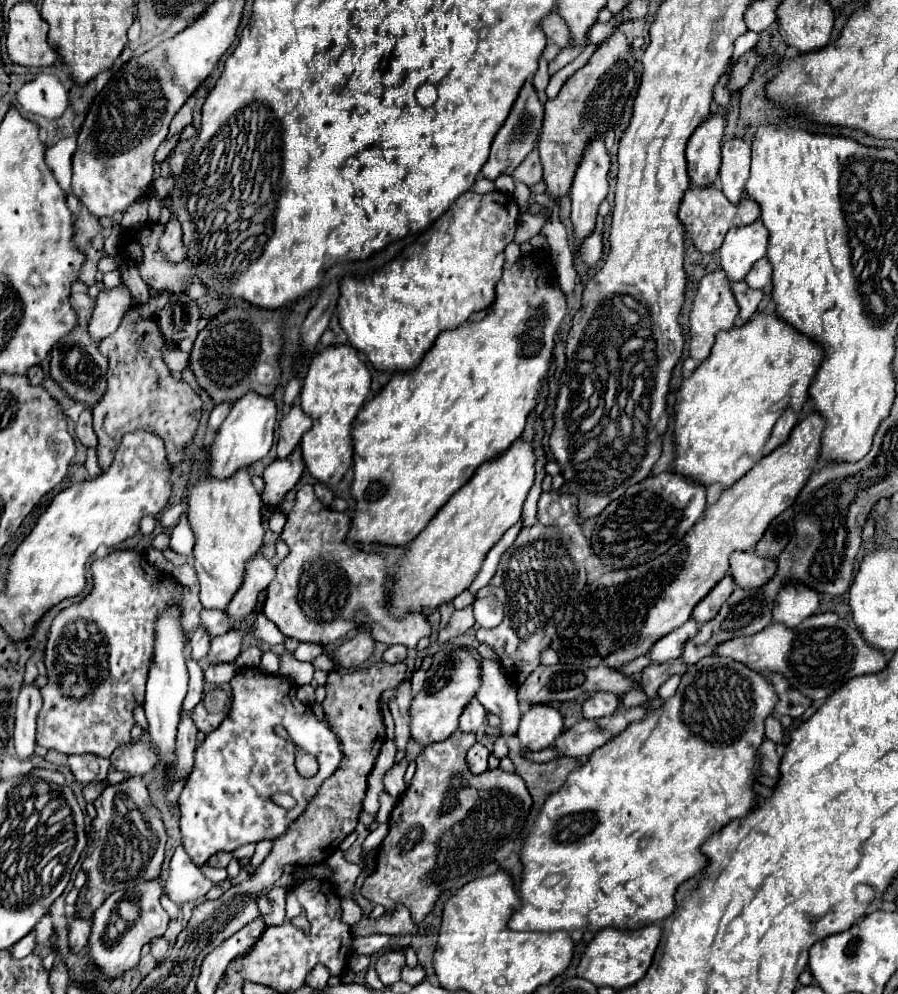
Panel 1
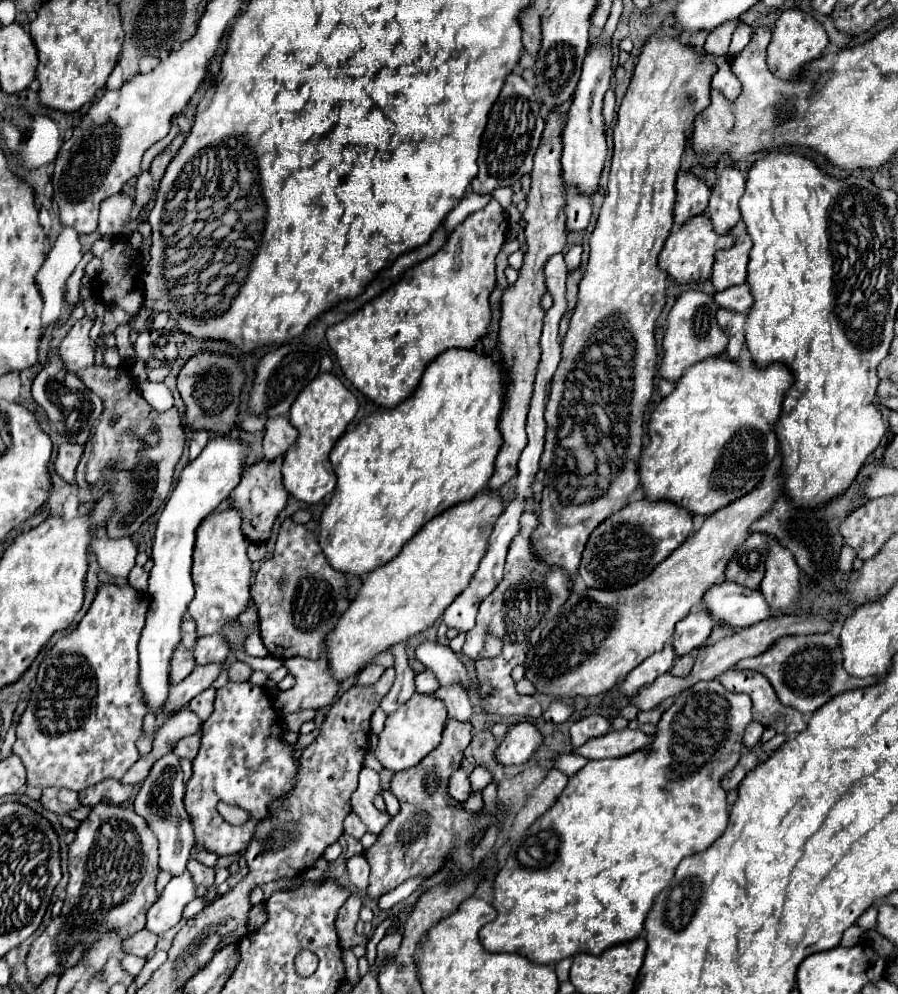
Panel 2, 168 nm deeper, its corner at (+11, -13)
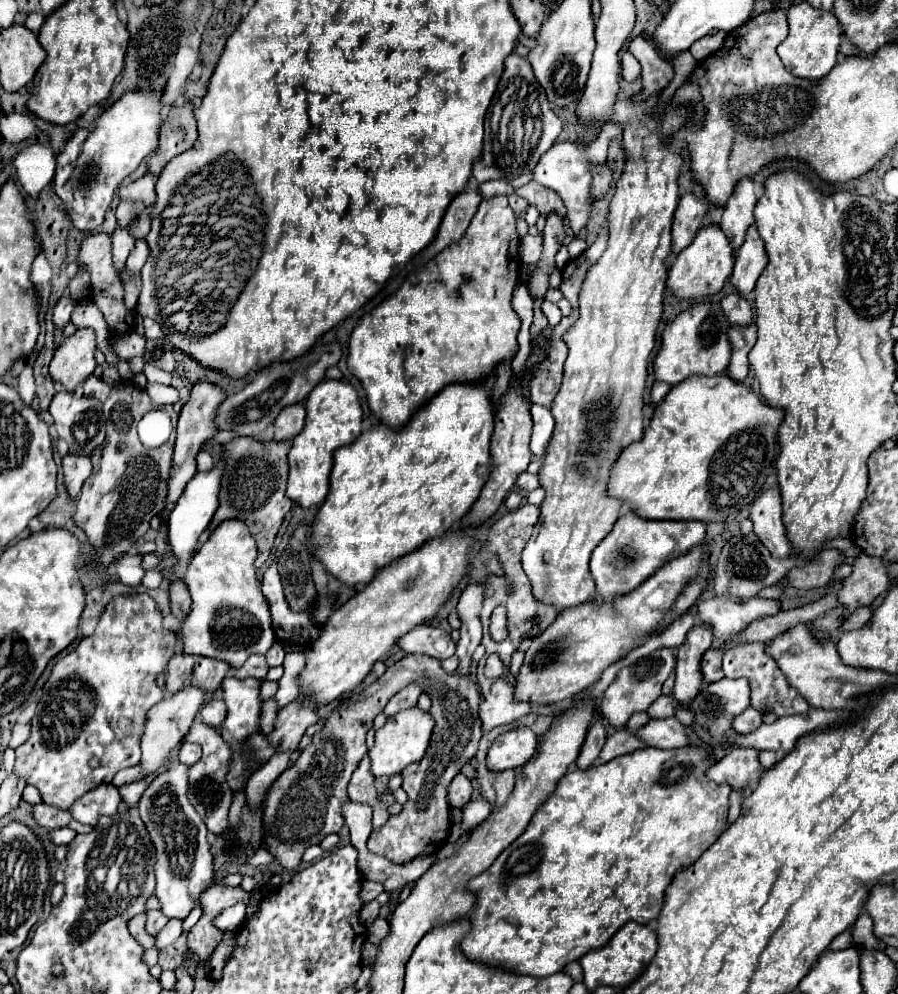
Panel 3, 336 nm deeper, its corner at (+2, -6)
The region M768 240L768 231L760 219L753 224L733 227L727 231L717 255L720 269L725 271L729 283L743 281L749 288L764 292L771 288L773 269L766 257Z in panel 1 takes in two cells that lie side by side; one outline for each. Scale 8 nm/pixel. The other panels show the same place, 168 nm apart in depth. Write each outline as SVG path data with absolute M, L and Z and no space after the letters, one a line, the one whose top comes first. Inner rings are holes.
M760 219L727 231L717 255L729 283L743 281L753 264L766 257L768 240L768 231Z
M767 257L760 258L745 275L743 282L749 288L767 292L772 285L773 269Z

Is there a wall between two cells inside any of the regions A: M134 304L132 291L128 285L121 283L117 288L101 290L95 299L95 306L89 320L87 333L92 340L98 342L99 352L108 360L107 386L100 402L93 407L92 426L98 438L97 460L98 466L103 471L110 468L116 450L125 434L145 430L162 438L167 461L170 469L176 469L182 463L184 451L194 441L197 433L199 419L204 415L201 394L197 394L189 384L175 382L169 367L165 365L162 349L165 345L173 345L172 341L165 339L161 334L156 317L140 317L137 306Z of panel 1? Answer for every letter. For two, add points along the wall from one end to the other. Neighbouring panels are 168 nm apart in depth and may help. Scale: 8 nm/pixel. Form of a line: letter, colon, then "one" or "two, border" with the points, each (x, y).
A: two, border (133, 305), (125, 313), (116, 328), (98, 343)

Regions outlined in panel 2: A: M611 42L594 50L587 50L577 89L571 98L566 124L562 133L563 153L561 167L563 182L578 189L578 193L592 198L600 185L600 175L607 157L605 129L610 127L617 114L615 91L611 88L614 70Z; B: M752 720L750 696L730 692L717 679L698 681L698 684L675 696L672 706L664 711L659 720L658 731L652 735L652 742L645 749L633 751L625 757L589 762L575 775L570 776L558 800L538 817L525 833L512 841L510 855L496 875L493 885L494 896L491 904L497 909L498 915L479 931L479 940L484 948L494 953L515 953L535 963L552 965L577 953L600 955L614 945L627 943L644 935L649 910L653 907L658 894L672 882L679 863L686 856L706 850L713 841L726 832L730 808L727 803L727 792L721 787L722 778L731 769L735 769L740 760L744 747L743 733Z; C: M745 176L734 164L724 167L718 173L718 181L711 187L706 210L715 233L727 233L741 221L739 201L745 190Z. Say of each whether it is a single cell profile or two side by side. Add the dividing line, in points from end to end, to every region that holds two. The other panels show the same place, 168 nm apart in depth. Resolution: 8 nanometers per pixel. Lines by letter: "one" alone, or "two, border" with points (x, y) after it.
A: two, border (610, 87), (605, 92), (602, 100), (602, 115), (605, 128)
B: one
C: one

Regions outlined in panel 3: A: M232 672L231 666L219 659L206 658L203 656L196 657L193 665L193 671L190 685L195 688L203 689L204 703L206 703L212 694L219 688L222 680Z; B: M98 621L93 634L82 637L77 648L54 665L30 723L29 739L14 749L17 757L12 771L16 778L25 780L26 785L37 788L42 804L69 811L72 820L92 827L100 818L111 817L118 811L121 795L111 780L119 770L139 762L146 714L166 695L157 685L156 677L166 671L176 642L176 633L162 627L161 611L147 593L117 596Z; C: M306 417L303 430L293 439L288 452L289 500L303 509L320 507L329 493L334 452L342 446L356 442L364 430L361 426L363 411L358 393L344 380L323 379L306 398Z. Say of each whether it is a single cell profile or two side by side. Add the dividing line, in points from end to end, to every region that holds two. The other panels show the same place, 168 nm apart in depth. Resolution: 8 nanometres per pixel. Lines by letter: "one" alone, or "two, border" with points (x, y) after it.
A: one
B: two, border (110, 783), (102, 783), (86, 791), (68, 810)
C: one

